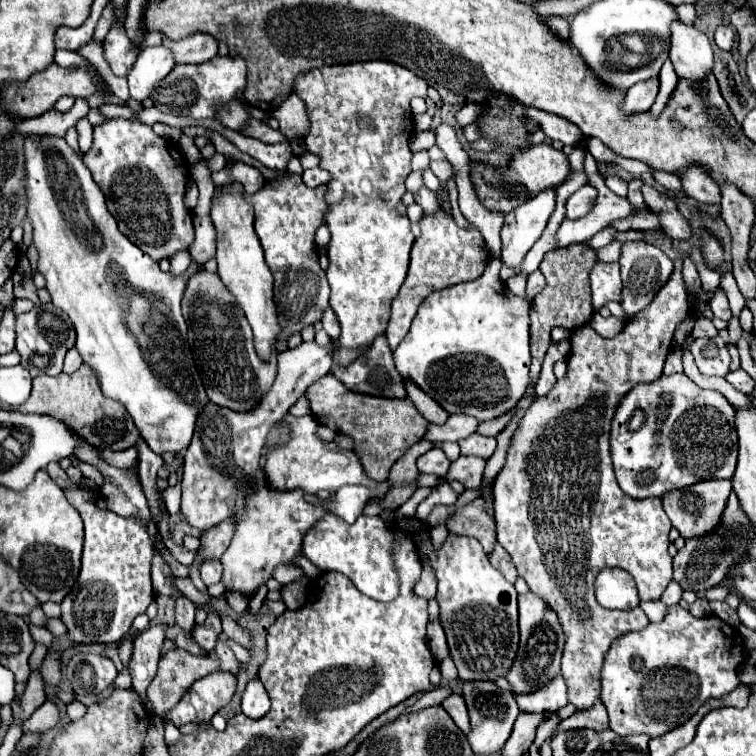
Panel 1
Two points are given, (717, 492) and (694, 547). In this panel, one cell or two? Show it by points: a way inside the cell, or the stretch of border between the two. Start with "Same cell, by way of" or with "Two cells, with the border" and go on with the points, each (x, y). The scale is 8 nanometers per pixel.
Two cells, with the border (686, 539), (703, 537), (705, 534), (711, 533), (720, 524), (723, 510), (733, 491)

